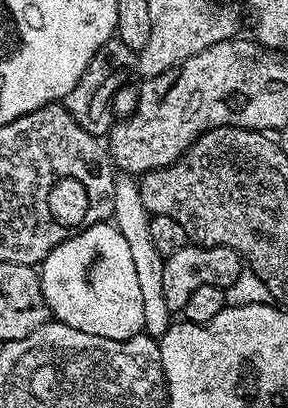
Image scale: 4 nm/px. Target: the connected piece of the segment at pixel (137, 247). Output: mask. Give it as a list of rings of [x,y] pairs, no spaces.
[[[120,175],[115,178],[113,193],[112,218],[124,239],[131,248],[132,263],[135,264],[136,279],[139,280],[140,296],[143,298],[144,329],[147,336],[160,339],[171,324],[172,317],[163,297],[165,258],[162,257],[156,247],[153,246],[151,233],[151,214],[148,213],[141,202],[137,182],[128,175]]]

